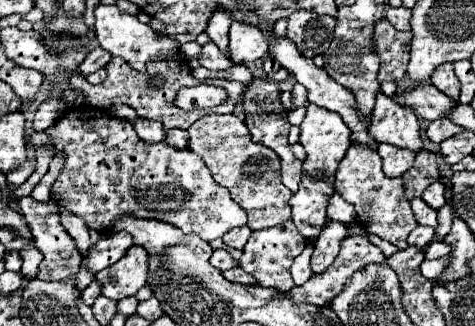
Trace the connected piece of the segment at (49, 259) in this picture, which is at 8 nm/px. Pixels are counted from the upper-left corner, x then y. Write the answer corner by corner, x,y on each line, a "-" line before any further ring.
23,197
19,201
19,207
23,209
23,217
25,217
25,221
31,229
31,235
35,239
37,249
45,255
41,265
39,265
39,279
43,279
43,281
63,281
63,279
75,275
79,271
79,265
81,265
81,255
75,247
75,241
71,239
71,235
61,225
59,209
63,205
57,199
51,199
49,203
41,203
41,201
35,201
33,197

